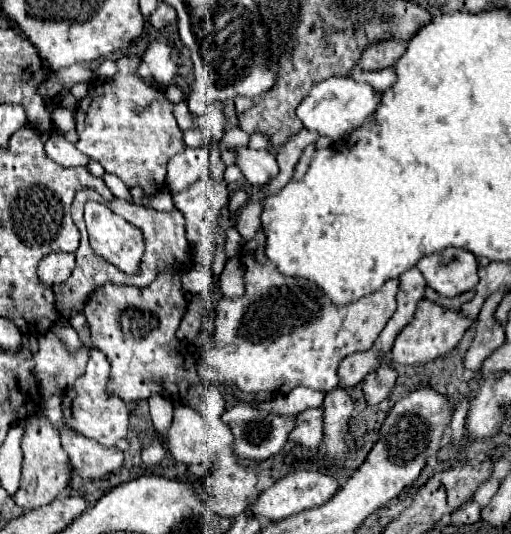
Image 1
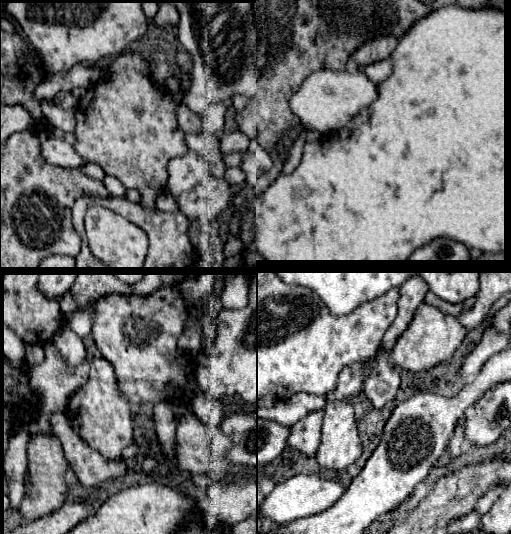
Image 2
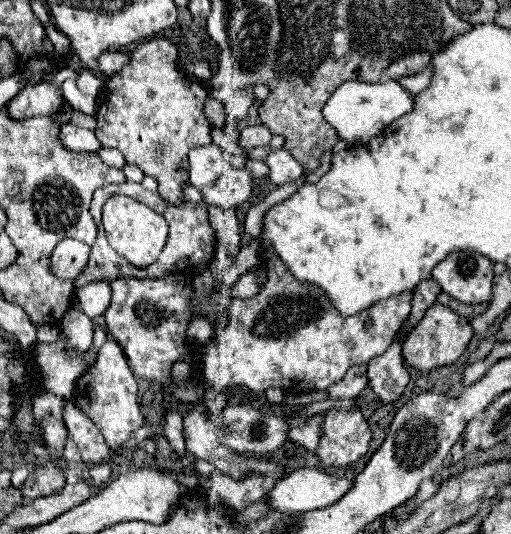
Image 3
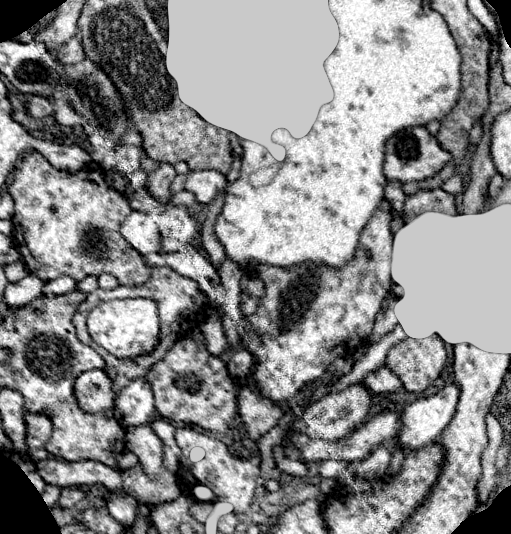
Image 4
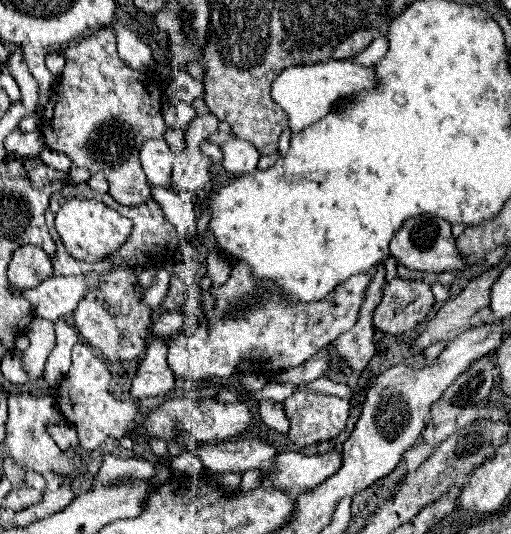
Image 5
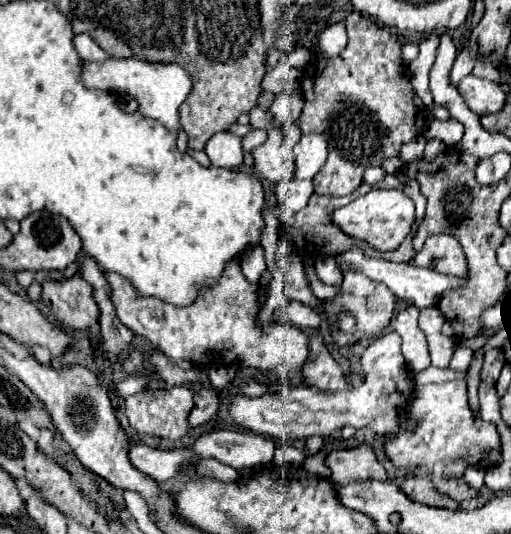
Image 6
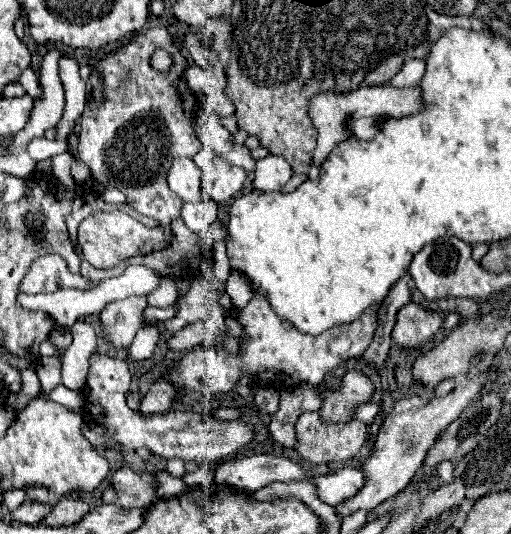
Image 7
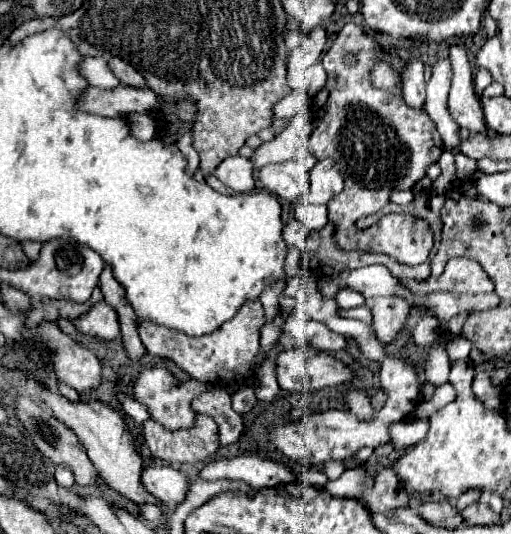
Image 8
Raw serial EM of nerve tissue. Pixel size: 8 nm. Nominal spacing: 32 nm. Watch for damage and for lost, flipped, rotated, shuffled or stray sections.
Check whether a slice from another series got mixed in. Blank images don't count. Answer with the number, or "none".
none

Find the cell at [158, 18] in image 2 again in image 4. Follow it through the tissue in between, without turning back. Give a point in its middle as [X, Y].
[39, 107]

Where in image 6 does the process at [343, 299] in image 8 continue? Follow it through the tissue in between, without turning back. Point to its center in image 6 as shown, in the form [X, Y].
[327, 269]

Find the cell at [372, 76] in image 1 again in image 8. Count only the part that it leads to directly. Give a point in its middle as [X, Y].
[95, 70]

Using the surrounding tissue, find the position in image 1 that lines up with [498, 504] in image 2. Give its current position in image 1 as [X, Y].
[496, 499]

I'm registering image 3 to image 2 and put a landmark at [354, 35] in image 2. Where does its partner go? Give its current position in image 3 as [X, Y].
[389, 46]

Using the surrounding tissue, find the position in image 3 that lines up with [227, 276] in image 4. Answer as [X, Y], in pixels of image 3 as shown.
[244, 254]

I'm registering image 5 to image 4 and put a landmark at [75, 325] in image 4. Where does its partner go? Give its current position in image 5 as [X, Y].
[50, 201]

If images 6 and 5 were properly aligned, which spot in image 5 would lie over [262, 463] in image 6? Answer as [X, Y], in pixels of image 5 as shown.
[213, 471]

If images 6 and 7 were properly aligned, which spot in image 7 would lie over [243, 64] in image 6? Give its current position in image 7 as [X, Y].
[252, 87]

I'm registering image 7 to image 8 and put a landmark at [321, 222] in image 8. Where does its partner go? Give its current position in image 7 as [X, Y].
[189, 222]

